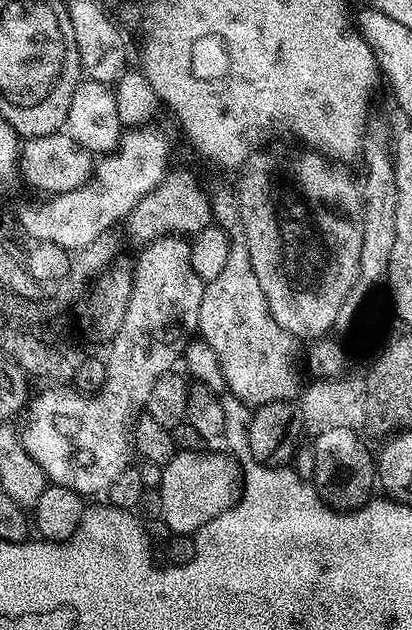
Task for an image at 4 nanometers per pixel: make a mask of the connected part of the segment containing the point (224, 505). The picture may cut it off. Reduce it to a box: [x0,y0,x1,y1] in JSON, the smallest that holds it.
[158,451,242,534]

